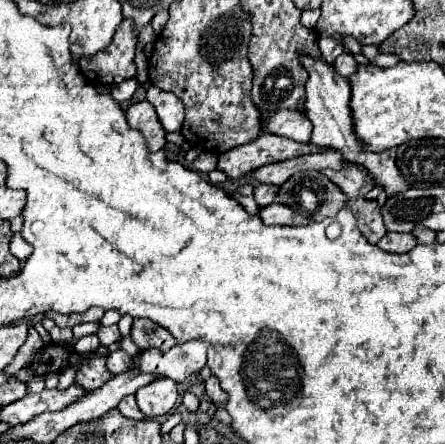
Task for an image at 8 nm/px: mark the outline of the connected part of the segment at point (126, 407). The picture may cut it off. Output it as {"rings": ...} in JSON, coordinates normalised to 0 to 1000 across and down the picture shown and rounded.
{"rings":[[[283,892],[270,901],[265,923],[283,937],[283,941],[301,941],[301,946],[324,946],[324,932],[315,928],[315,919],[306,914],[306,892]]]}

